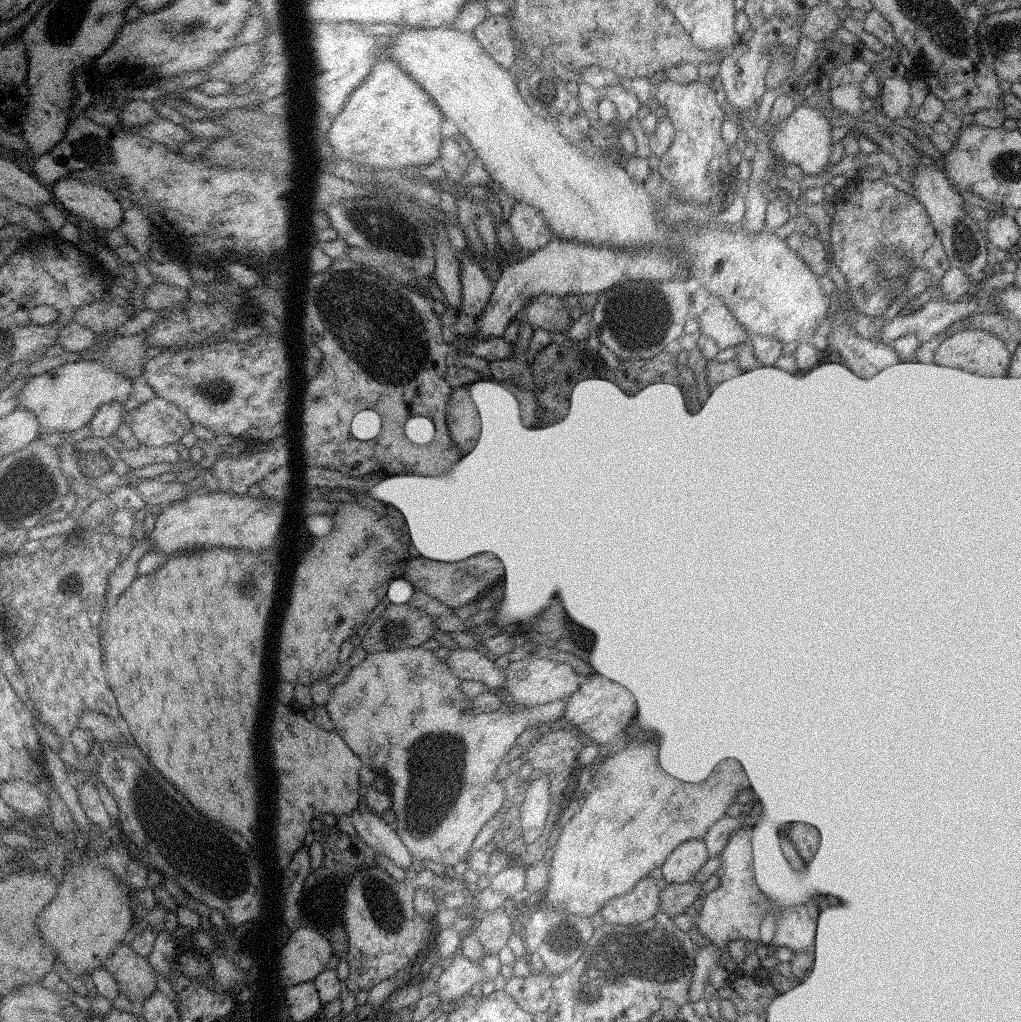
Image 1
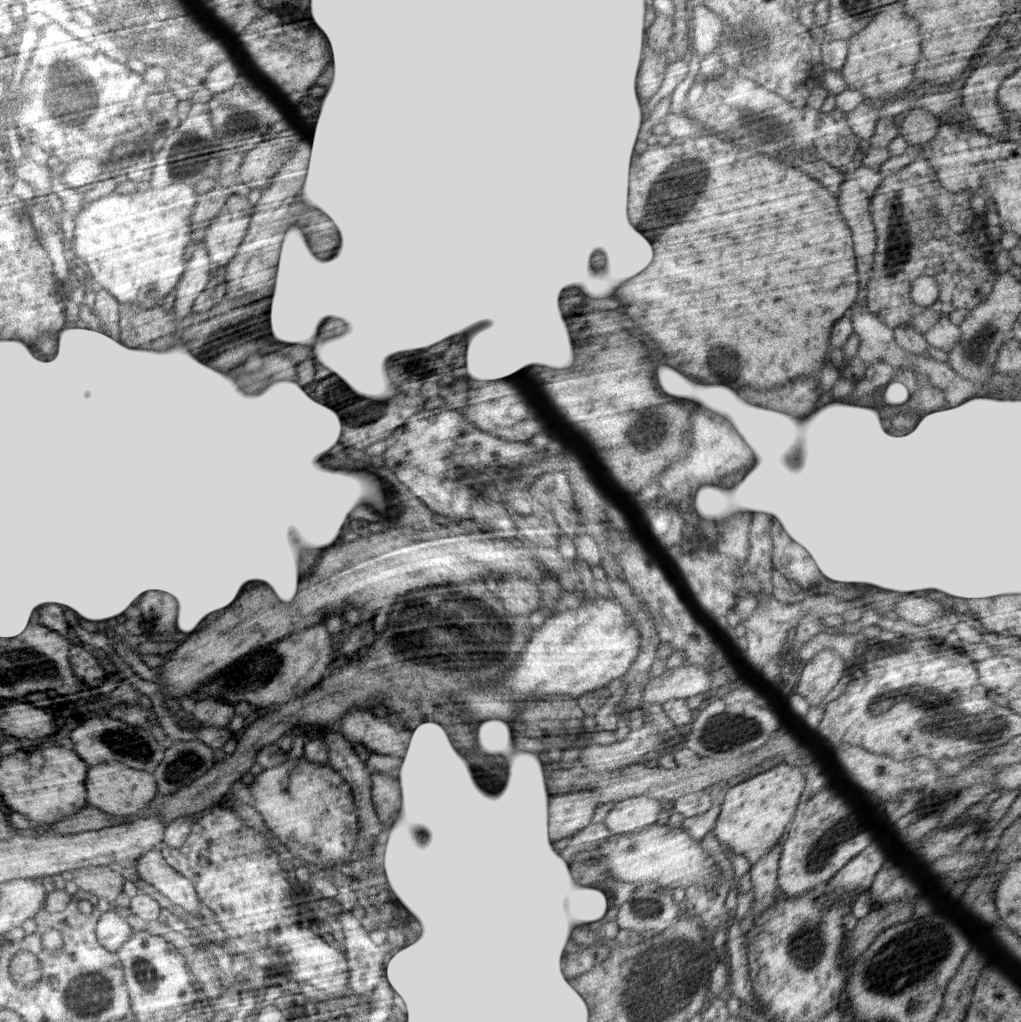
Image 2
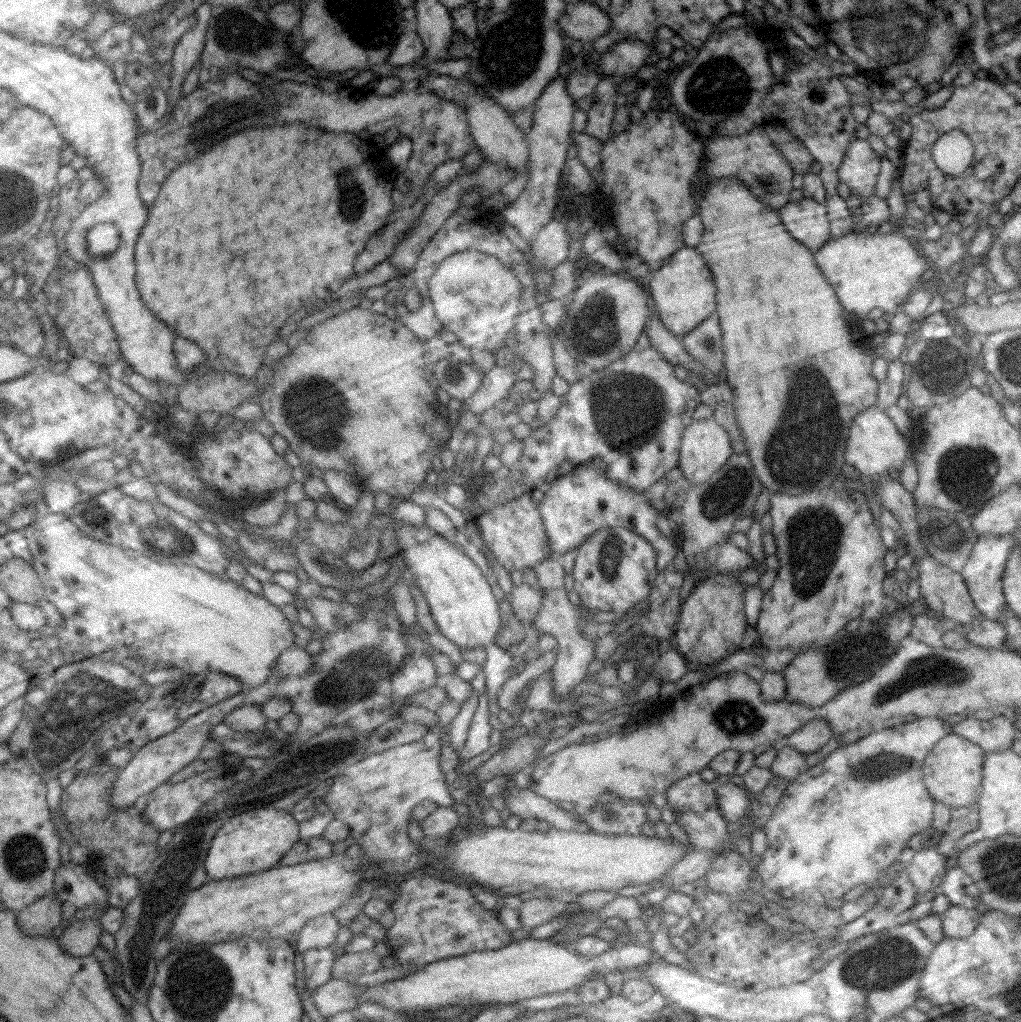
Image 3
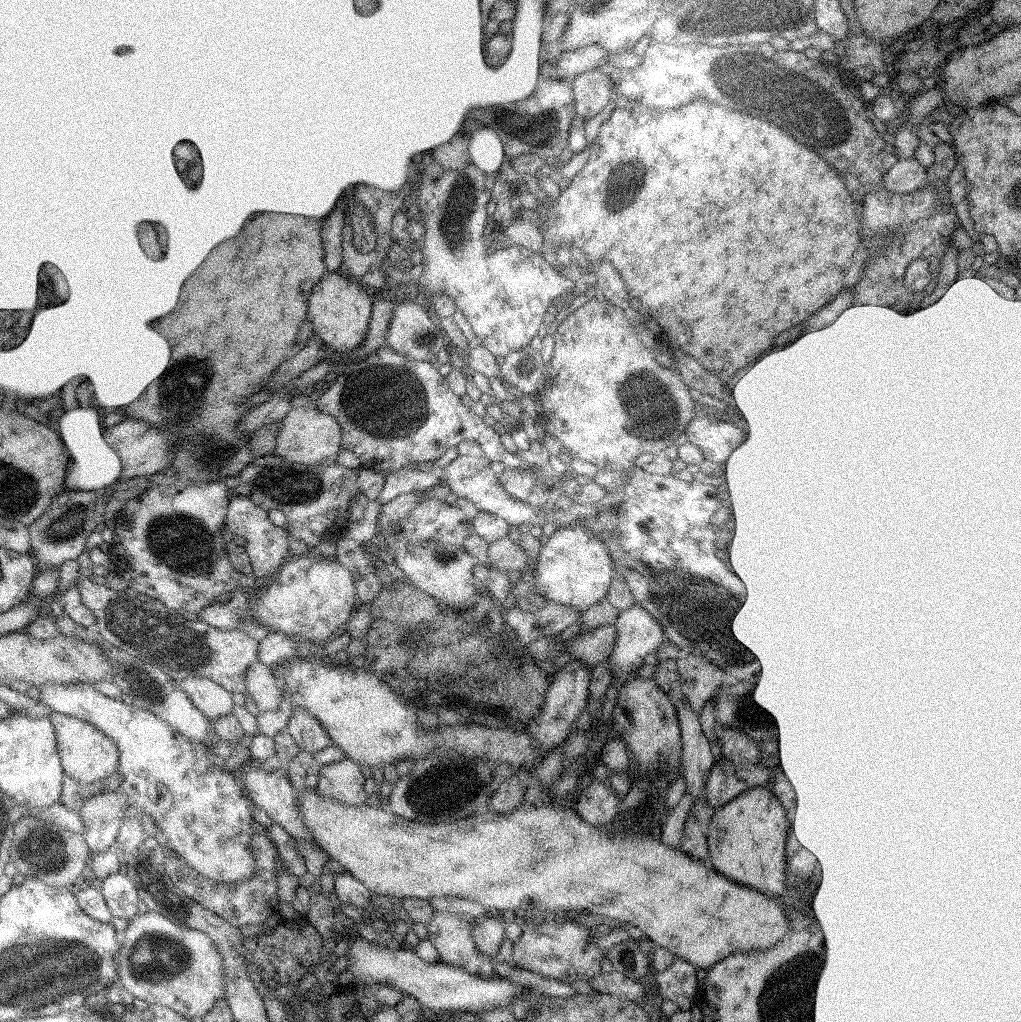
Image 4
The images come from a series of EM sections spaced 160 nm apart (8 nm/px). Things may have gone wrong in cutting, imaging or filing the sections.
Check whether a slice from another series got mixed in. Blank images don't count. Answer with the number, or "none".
none

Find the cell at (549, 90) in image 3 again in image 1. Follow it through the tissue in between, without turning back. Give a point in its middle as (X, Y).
(370, 828)

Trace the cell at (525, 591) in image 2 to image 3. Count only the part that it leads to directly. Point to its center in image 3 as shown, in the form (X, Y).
(524, 602)

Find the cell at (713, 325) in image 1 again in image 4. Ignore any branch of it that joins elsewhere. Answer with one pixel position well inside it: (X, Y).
(345, 782)

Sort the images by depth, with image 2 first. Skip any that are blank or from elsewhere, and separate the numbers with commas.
2, 1, 4, 3

